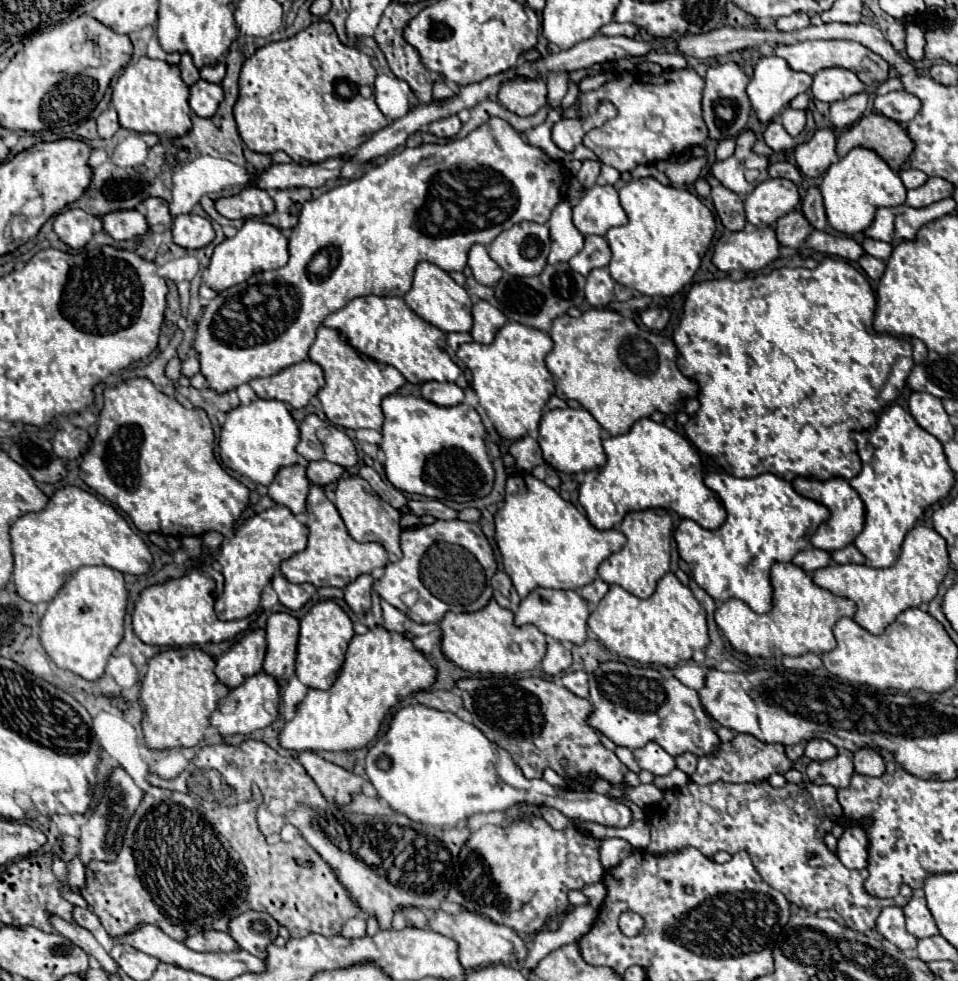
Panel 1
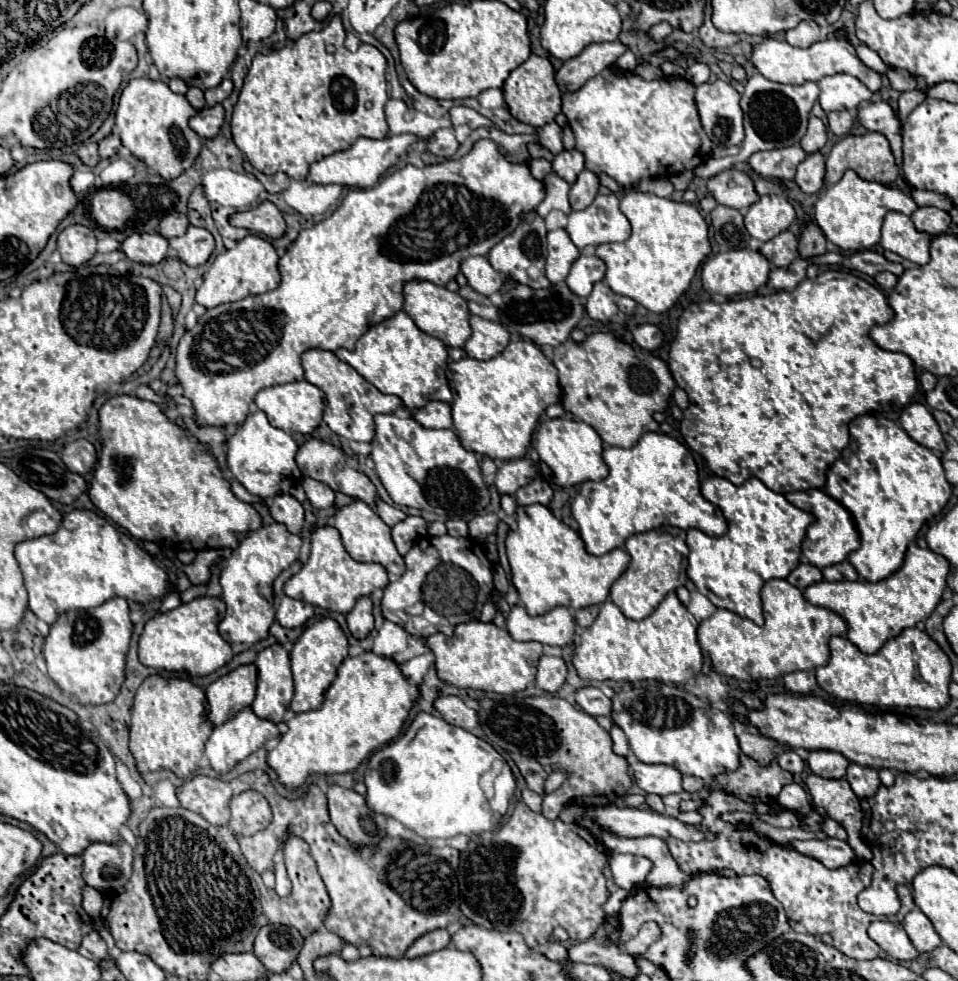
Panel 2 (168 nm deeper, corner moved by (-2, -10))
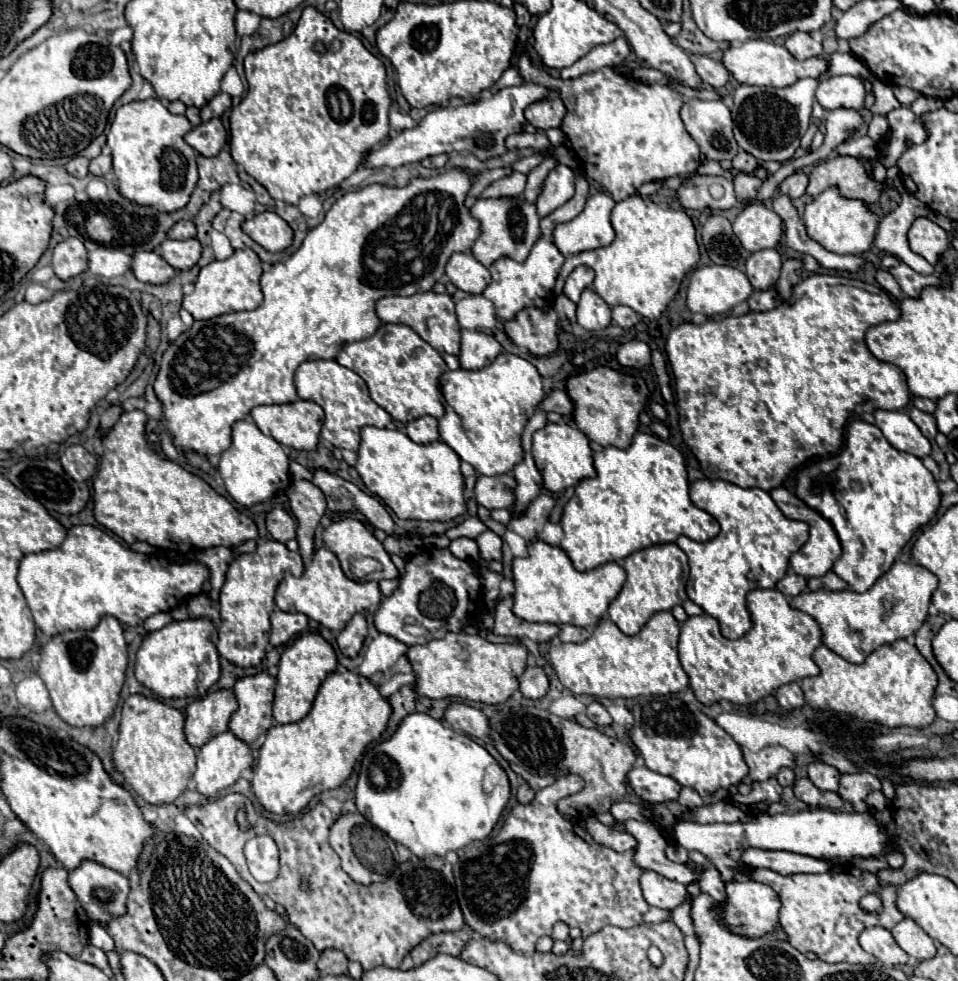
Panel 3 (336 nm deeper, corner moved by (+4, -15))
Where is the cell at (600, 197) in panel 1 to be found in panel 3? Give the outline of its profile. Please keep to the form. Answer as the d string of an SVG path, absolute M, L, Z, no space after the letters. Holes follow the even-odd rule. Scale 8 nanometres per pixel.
M608 193L590 195L584 211L568 223L560 223L554 229L554 245L562 255L576 255L580 251L606 247L614 241L614 229L610 225L610 211L616 201Z

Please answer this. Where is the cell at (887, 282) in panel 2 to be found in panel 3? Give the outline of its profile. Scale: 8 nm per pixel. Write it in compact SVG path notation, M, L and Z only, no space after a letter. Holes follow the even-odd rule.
M878 269L878 273L876 273L876 281L892 295L892 297L900 297L902 295L902 291L900 291L900 285L896 283L896 279L888 273L888 271L884 271L884 269Z

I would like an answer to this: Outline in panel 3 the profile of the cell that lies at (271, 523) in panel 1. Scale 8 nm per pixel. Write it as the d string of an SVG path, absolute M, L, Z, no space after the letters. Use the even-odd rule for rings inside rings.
M258 541L258 549L254 553L240 555L228 569L226 583L220 591L220 617L222 625L218 629L218 653L228 659L230 663L238 667L258 667L264 659L266 647L268 647L268 635L270 635L270 615L276 609L274 603L274 593L280 581L284 579L284 573L290 573L294 577L300 577L304 573L302 557L296 551L288 551L284 543L278 541Z

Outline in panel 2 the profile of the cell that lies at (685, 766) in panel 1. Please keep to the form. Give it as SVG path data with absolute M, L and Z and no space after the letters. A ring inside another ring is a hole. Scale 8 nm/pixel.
M682 776L682 788L686 792L698 792L704 788L704 780L696 778L696 776Z

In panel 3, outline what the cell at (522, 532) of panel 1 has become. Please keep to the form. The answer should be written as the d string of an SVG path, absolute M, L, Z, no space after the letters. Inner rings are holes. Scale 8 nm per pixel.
M534 541L528 545L526 559L514 559L512 571L514 571L514 607L512 611L524 619L524 621L536 621L536 623L554 623L554 625L576 625L576 627L592 627L596 625L608 611L610 601L620 593L620 587L626 583L626 571L618 563L606 563L598 569L580 573L574 569L572 561L560 547L552 547L544 541Z

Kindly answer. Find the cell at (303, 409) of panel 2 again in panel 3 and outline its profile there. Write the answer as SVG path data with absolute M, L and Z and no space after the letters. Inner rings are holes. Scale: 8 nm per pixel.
M296 401L296 403L288 403L288 405L262 405L262 407L254 407L250 415L252 415L254 423L258 425L258 429L264 435L276 439L280 445L286 445L286 447L292 447L298 451L310 451L310 449L316 449L316 445L318 445L324 411L320 405L316 405L312 401Z

